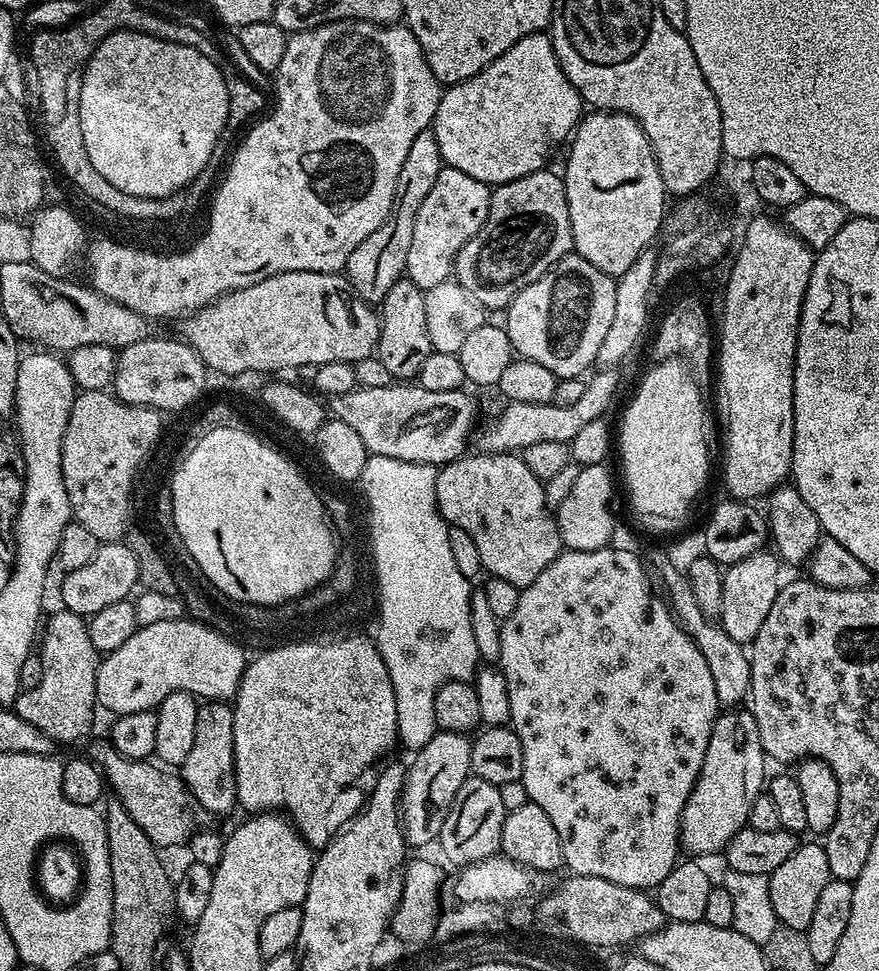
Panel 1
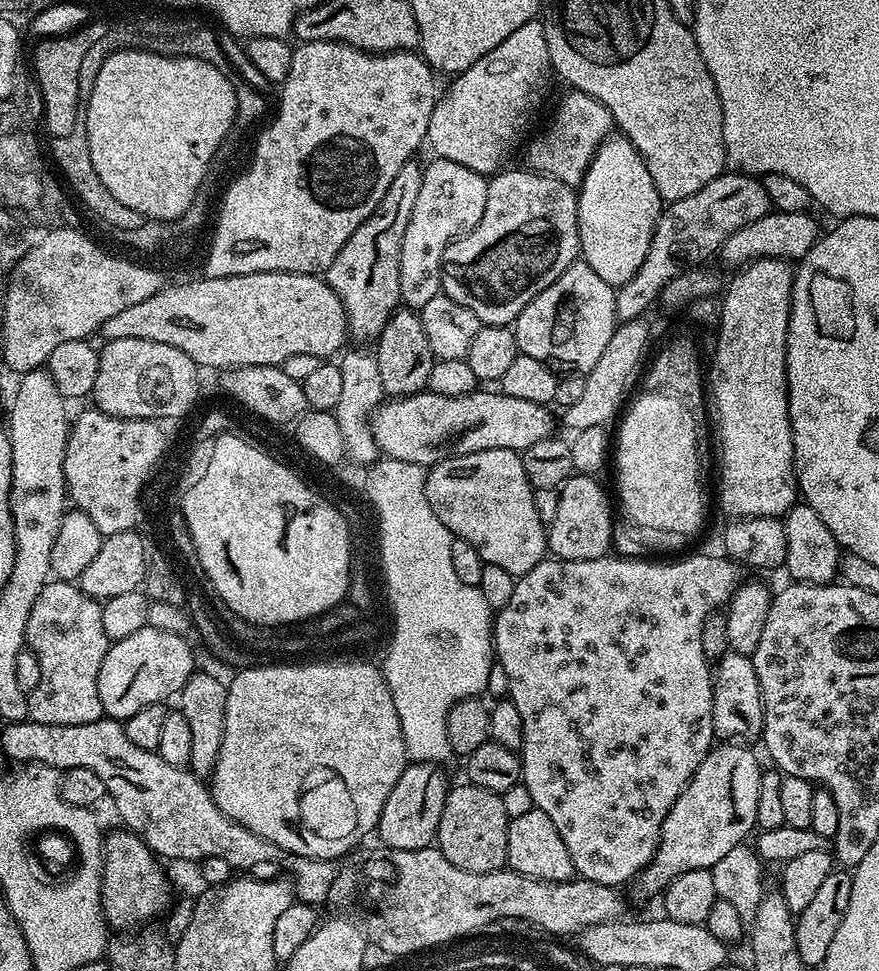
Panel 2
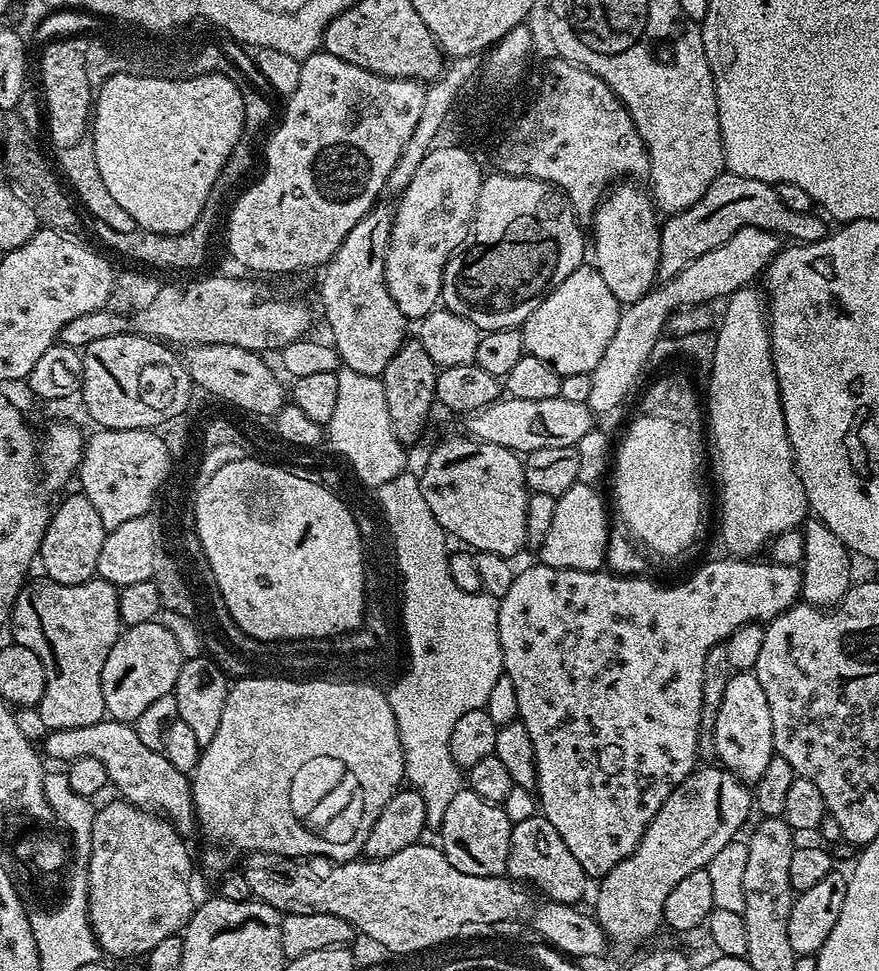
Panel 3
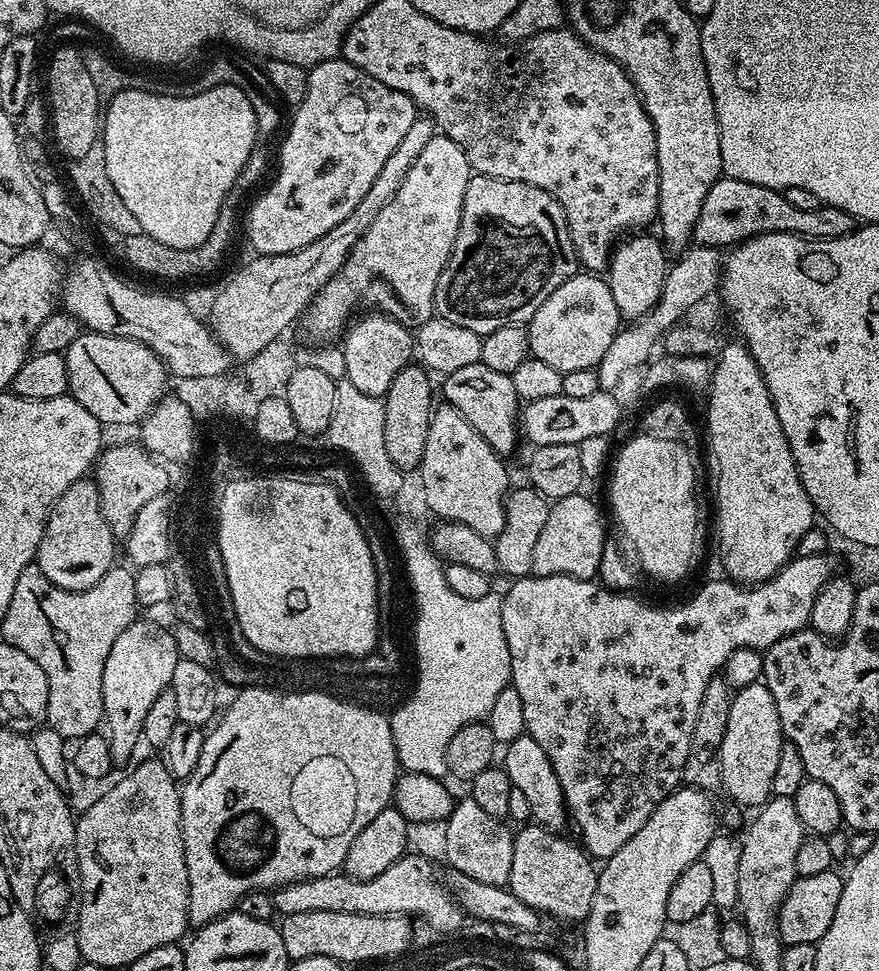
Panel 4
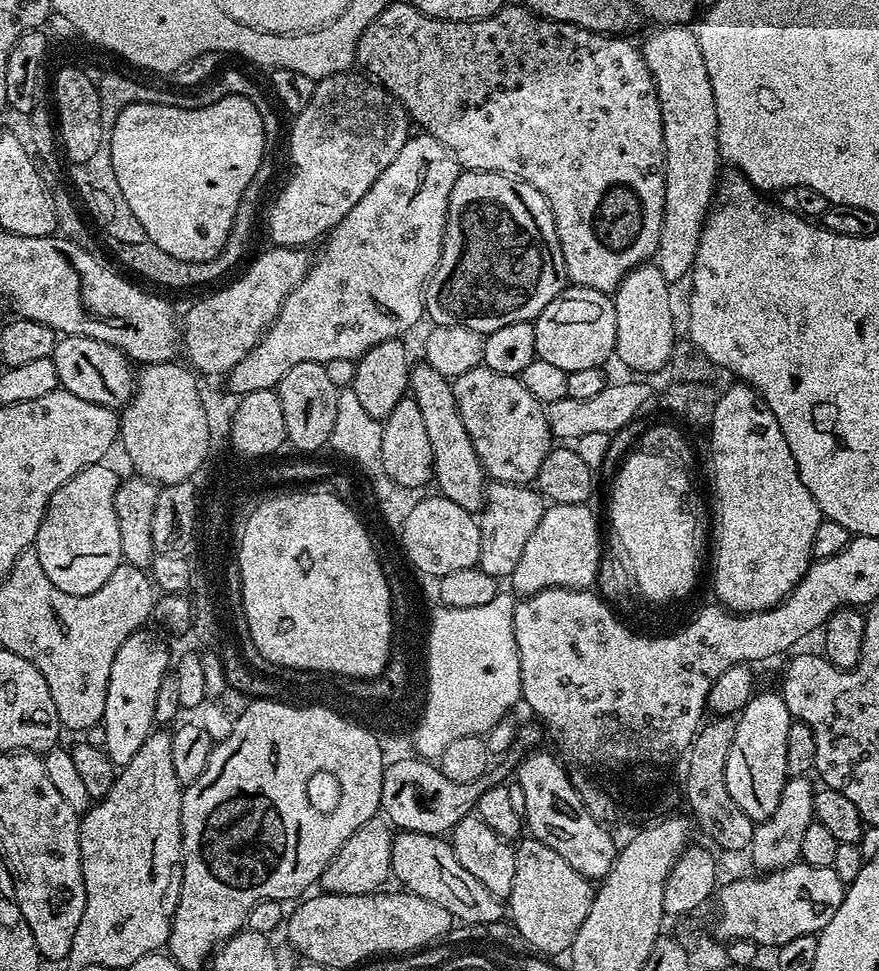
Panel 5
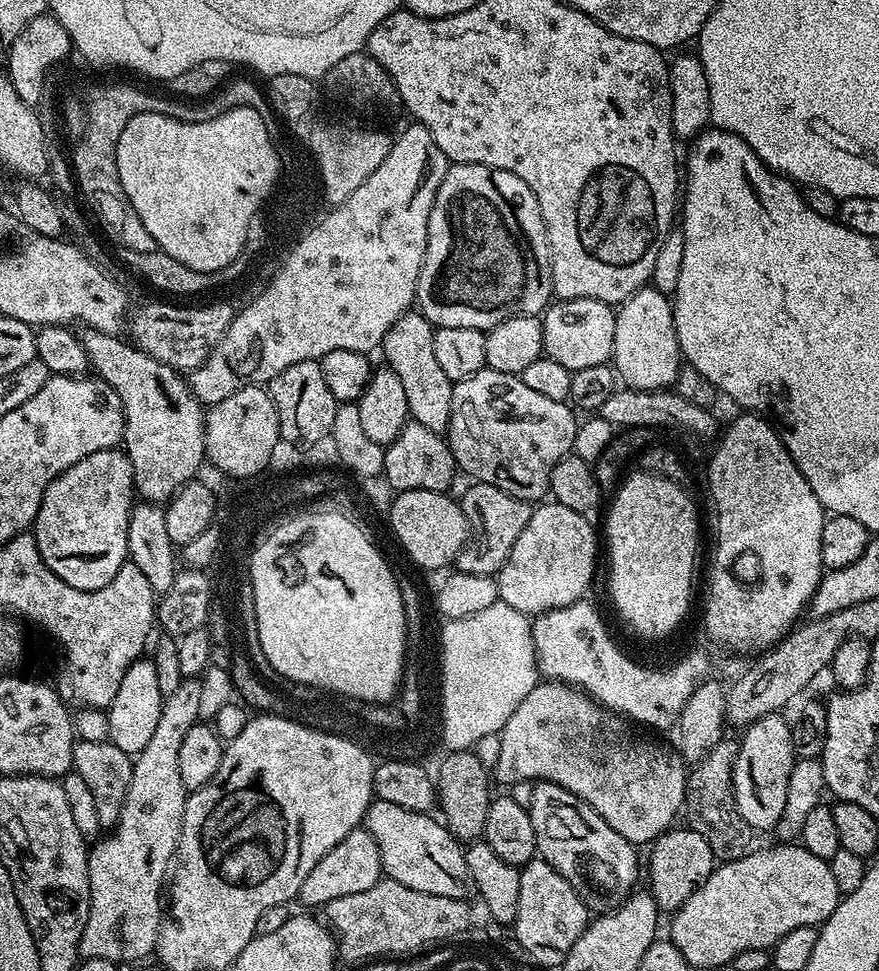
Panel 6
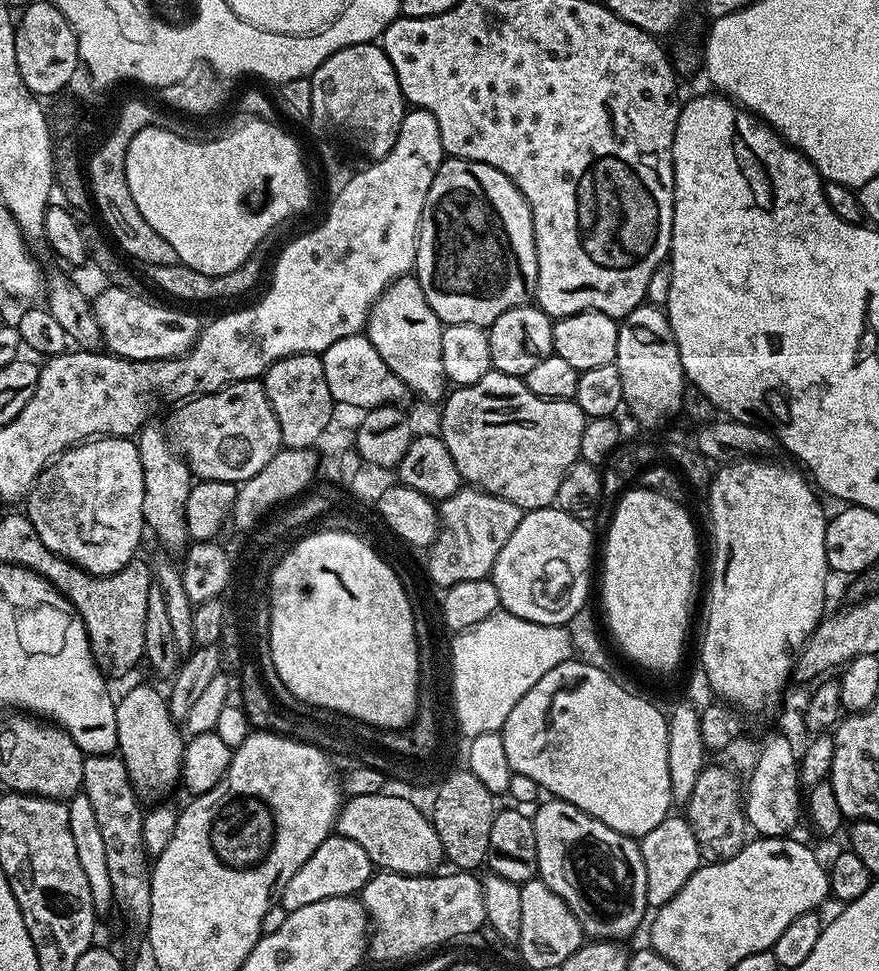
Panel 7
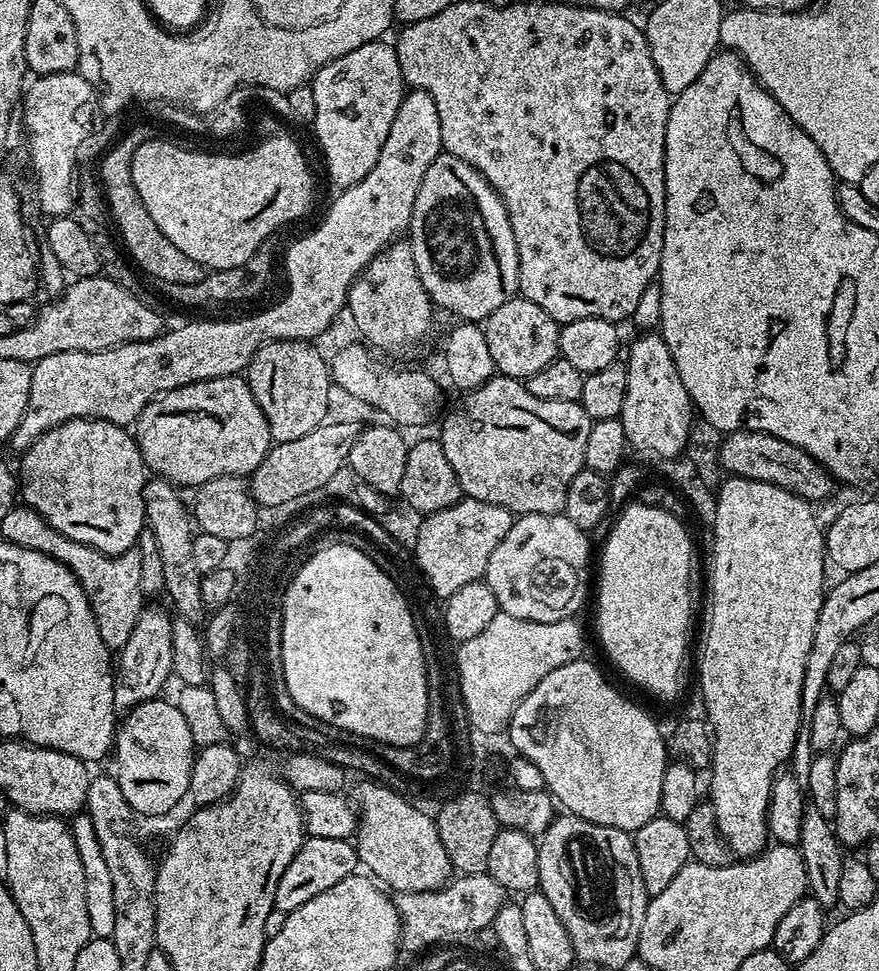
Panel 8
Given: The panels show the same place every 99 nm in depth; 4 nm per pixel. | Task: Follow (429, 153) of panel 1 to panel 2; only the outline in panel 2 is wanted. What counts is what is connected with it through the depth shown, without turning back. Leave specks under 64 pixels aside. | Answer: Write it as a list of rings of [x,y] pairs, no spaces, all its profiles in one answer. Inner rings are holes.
[[[415,159],[407,160],[398,170],[390,190],[376,207],[376,212],[350,234],[346,246],[338,250],[334,262],[326,270],[329,286],[338,294],[348,316],[348,331],[360,340],[375,341],[393,312],[401,307],[400,299],[400,255],[402,234],[406,234],[406,222],[410,222],[410,210],[422,187],[423,167]]]

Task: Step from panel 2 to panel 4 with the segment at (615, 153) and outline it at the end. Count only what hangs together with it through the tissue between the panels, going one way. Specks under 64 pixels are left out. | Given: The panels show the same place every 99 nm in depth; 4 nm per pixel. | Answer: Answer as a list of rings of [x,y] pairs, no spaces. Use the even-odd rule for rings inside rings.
[[[644,234],[629,235],[617,244],[606,269],[608,289],[614,298],[614,306],[618,306],[621,317],[628,322],[639,320],[655,306],[662,294],[662,286],[666,282],[666,274],[670,267],[663,243],[655,235],[640,235]]]

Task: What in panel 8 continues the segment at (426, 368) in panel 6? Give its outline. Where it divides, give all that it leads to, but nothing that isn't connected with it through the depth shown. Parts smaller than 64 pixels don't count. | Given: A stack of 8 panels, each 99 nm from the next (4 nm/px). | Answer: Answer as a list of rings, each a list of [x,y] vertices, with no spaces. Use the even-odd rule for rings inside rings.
[[[407,239],[393,240],[361,270],[348,287],[346,312],[351,323],[358,326],[361,337],[376,350],[400,352],[427,338],[434,305],[418,278],[414,250]]]

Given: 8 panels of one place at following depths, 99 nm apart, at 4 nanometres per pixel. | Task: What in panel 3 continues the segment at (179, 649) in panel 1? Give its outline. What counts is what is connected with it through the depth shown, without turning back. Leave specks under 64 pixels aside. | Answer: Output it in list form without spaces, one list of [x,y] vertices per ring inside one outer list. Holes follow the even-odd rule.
[[[151,622],[125,627],[106,658],[106,666],[102,666],[102,698],[105,713],[111,719],[132,724],[138,718],[138,714],[142,714],[142,710],[146,710],[146,706],[152,705],[156,699],[162,698],[162,694],[173,694],[181,663],[178,642],[174,642],[174,637],[170,635],[170,630],[166,630],[166,626]]]

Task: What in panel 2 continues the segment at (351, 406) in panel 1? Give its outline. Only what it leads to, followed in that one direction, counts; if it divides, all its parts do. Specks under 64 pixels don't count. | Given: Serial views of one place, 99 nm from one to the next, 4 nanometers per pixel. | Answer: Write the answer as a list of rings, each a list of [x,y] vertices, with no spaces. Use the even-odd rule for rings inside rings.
[[[425,390],[413,396],[385,399],[373,411],[371,425],[376,447],[387,459],[431,466],[451,456],[465,456],[478,450],[514,450],[523,453],[525,448],[534,446],[534,442],[542,442],[547,436],[553,435],[552,410],[538,402],[510,398],[499,390],[466,392],[458,398],[446,398],[446,394],[434,394]]]

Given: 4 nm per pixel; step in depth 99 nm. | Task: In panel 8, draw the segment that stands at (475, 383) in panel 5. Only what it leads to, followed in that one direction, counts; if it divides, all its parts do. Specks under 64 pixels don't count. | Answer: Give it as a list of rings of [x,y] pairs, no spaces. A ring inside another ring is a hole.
[[[499,374],[463,399],[445,418],[438,433],[442,450],[446,450],[446,458],[454,466],[454,474],[458,474],[461,493],[470,500],[508,508],[513,514],[563,513],[570,482],[584,468],[586,438],[590,438],[594,423],[584,407],[579,402],[542,402],[521,381]]]

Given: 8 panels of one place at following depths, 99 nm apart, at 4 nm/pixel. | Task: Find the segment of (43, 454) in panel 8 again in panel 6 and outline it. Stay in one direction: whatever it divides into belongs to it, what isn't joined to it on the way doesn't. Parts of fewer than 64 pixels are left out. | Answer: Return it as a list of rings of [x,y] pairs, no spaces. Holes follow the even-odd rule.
[[[119,447],[98,450],[63,472],[46,490],[34,535],[42,562],[78,590],[98,590],[128,560],[126,526],[134,503],[132,467]]]

